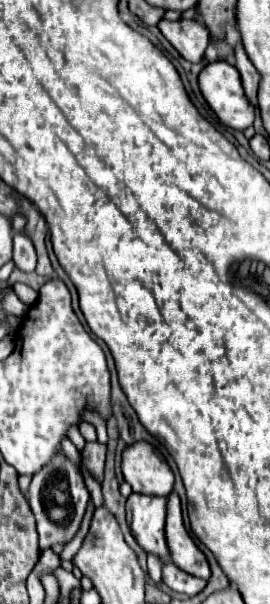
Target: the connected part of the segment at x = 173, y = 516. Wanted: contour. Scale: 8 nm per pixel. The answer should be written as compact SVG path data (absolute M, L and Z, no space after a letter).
M170 492L166 502L166 544L172 562L198 578L208 580L210 568L206 562L206 556L198 550L198 546L192 542L190 534L184 528L182 522L182 510L180 510L180 498L176 492Z

